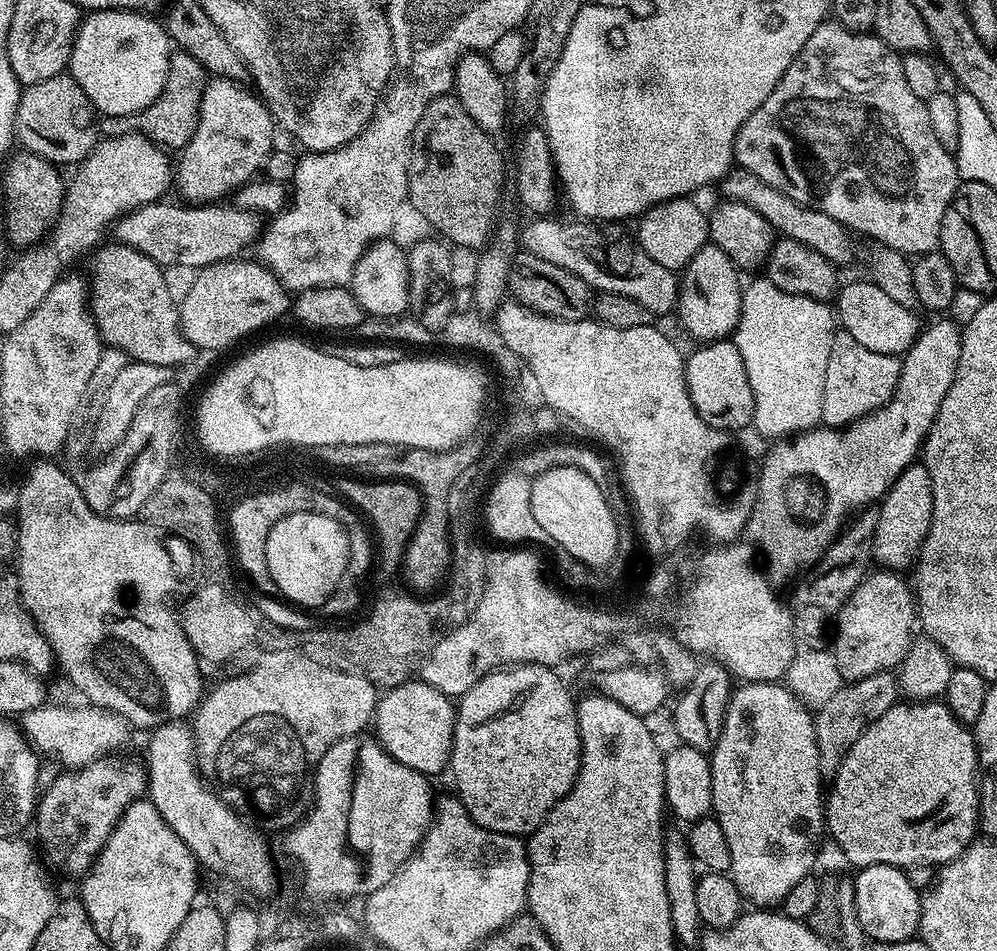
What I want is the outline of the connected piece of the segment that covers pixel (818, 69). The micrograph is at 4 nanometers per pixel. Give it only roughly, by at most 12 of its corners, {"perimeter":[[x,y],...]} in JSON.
{"perimeter":[[834,18],[735,163],[912,258],[962,183],[902,59]]}

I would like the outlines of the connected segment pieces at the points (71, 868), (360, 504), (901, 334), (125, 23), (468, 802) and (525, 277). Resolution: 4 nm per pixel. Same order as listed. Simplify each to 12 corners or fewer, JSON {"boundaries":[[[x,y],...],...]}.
{"boundaries":[[[109,754],[39,795],[47,863],[87,876],[148,787],[145,765]],[[342,480],[372,522],[378,564],[399,571],[423,511],[410,482]],[[871,279],[834,297],[843,331],[866,350],[900,356],[922,331]],[[128,8],[89,11],[67,71],[101,117],[162,94],[174,44]],[[555,667],[459,697],[450,773],[470,819],[527,837],[580,772]],[[517,251],[508,292],[559,320],[593,311],[594,290],[578,274]]]}

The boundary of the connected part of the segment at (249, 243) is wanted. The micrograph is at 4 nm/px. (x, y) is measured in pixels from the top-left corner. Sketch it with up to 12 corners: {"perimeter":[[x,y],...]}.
{"perimeter":[[228,202],[147,204],[115,239],[168,270],[239,257],[262,216]]}

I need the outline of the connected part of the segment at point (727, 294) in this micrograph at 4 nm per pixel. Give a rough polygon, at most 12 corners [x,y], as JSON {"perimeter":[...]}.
{"perimeter":[[711,242],[682,269],[676,312],[696,342],[735,333],[736,263]]}

